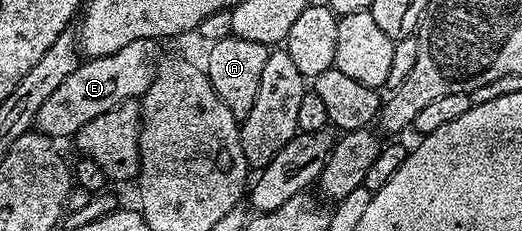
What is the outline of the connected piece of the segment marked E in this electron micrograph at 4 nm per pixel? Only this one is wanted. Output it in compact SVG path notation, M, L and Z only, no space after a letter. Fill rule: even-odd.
M140 40L131 42L131 46L123 46L123 50L115 50L115 54L110 56L86 59L75 70L75 74L70 74L50 94L47 102L39 106L39 114L35 121L36 131L50 138L58 138L57 136L73 138L87 122L91 122L91 118L107 114L107 110L118 108L124 100L144 96L159 67L157 48L158 45L152 40Z

